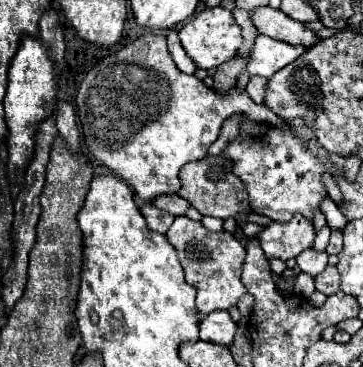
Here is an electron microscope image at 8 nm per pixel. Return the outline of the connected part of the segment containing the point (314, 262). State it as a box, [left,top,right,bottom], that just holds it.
[296,248,328,276]

